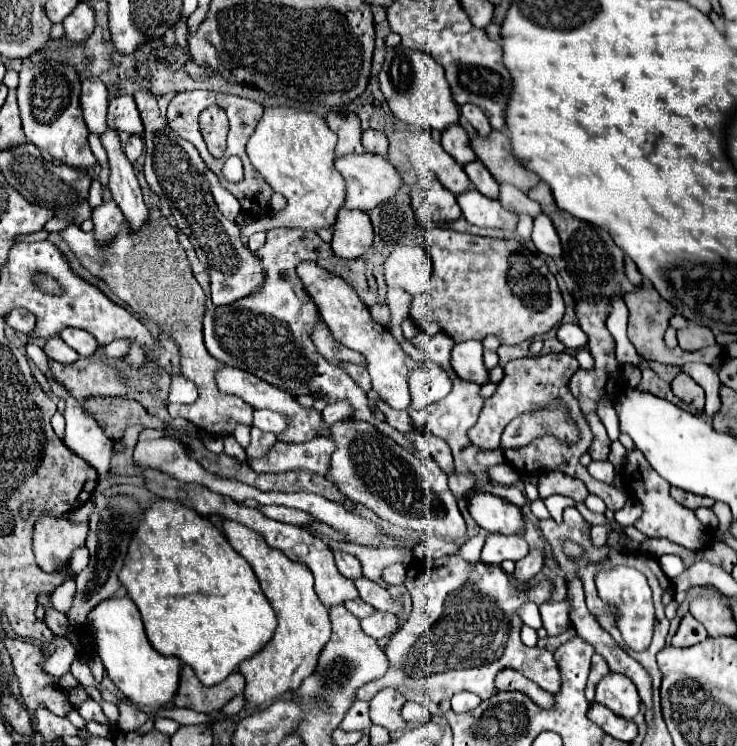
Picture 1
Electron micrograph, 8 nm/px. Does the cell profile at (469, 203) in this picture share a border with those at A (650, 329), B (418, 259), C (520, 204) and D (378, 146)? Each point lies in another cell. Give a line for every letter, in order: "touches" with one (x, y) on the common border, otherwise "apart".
A: apart
B: apart
C: touches (506, 207)
D: apart

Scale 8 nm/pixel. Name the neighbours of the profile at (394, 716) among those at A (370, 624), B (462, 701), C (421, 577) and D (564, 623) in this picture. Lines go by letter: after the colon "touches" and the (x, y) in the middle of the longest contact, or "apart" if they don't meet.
A: apart
B: apart
C: touches (376, 693)
D: apart

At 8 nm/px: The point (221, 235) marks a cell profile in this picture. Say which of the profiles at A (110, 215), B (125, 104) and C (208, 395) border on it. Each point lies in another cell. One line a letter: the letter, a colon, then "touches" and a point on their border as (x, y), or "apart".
A: apart
B: touches (139, 113)
C: touches (174, 224)

